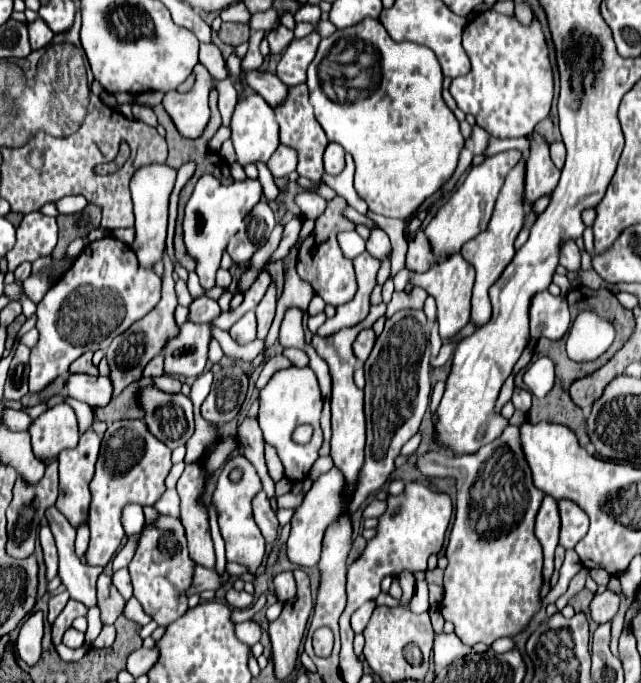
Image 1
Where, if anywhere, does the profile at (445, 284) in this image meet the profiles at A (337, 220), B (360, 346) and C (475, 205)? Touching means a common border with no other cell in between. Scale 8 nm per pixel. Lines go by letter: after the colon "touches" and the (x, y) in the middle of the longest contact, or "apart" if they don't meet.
A: apart
B: apart
C: touches (447, 259)

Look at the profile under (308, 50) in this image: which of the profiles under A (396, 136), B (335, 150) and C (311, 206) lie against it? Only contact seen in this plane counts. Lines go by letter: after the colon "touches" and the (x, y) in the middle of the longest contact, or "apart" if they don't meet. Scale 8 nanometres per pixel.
A: touches (312, 60)
B: apart
C: apart

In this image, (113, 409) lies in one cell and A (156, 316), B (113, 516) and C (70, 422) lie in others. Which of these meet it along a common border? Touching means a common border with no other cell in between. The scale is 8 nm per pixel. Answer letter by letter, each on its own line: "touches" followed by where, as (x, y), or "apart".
A: touches (128, 386)
B: touches (123, 419)
C: apart

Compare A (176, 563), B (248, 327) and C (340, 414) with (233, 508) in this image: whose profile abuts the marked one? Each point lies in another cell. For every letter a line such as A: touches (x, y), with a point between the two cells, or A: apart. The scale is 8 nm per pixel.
A: apart
B: apart
C: apart

